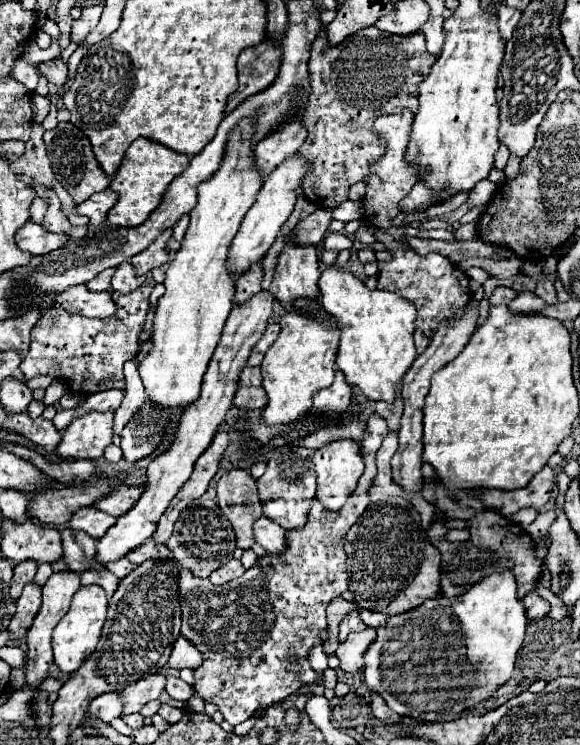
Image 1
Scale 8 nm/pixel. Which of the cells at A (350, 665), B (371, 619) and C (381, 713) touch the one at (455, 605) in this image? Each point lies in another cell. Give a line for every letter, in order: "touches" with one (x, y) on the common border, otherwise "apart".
A: touches (368, 649)
B: touches (385, 624)
C: touches (386, 703)

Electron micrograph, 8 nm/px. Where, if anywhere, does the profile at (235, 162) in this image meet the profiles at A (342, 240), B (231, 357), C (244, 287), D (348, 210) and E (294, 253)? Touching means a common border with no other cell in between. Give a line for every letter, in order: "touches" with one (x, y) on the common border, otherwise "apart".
A: apart
B: touches (211, 358)
C: touches (234, 291)
D: apart
E: apart

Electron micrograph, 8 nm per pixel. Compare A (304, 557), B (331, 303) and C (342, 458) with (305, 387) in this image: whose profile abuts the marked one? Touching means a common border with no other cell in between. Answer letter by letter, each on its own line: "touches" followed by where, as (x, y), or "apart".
A: apart
B: touches (337, 329)
C: apart

